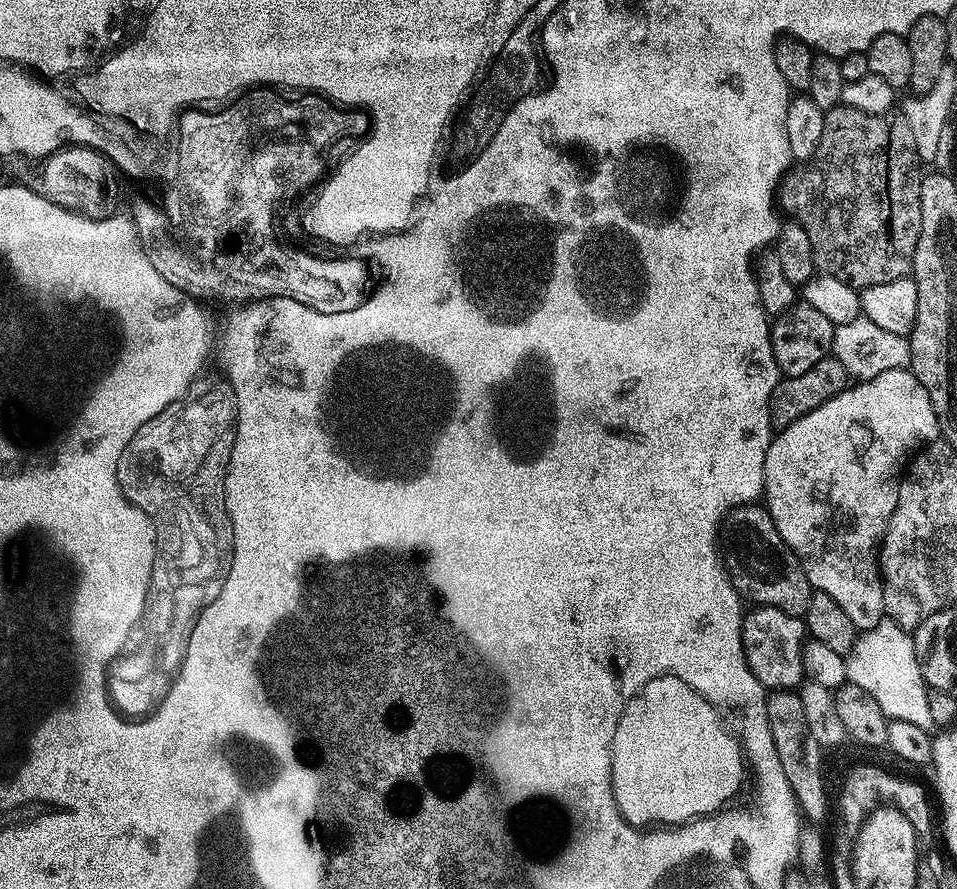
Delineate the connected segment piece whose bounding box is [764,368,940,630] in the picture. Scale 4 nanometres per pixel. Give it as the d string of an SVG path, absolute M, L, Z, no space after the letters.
M895 368L886 370L886 374L878 374L878 378L853 383L834 398L830 398L830 402L822 402L822 406L818 406L818 410L810 410L810 414L798 418L798 422L779 429L775 433L772 445L768 447L768 461L764 467L764 491L770 518L778 530L778 534L782 534L784 545L799 558L802 570L805 571L806 578L809 579L813 589L822 594L830 594L830 598L834 598L834 602L838 602L838 606L842 606L842 611L849 616L850 622L854 622L857 630L873 628L885 619L884 581L880 579L880 561L878 559L884 532L888 529L890 514L894 514L894 506L898 506L898 490L902 473L905 471L910 457L931 444L939 436L939 424L935 420L934 408L926 390L908 368Z

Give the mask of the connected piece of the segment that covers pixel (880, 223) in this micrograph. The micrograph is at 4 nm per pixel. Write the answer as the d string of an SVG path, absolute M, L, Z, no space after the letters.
M847 106L827 109L824 113L824 120L825 126L822 127L822 138L818 142L816 155L812 159L797 163L778 185L778 204L782 212L782 207L784 207L785 213L783 212L783 215L785 217L788 215L788 218L802 226L802 230L806 230L806 238L810 238L810 250L814 250L817 273L830 274L857 290L863 290L870 286L882 286L882 282L905 279L911 273L919 231L922 230L922 206L920 205L922 164L916 156L914 135L910 132L910 126L900 114L885 114L883 115L884 124L880 124L880 116L866 114L862 110L854 110Z

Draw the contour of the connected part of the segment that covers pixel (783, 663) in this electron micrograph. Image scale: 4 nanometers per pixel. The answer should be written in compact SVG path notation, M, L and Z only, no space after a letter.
M756 606L752 610L742 622L742 646L754 678L758 678L758 682L762 682L766 690L799 689L806 680L802 662L806 639L803 619L776 608Z

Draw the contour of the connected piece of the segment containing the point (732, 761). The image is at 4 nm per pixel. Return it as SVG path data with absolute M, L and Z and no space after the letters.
M670 674L655 676L625 706L616 727L612 739L613 799L628 823L639 828L651 824L683 824L717 813L742 784L746 766L738 763L740 747L716 708L684 679Z

